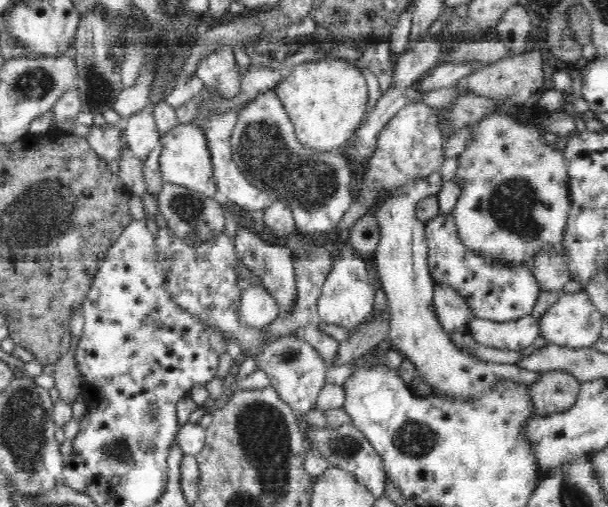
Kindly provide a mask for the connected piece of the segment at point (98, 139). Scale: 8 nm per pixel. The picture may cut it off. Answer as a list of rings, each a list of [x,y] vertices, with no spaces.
[[[115,126],[93,127],[86,140],[91,149],[109,163],[119,161],[126,144],[125,133]]]

